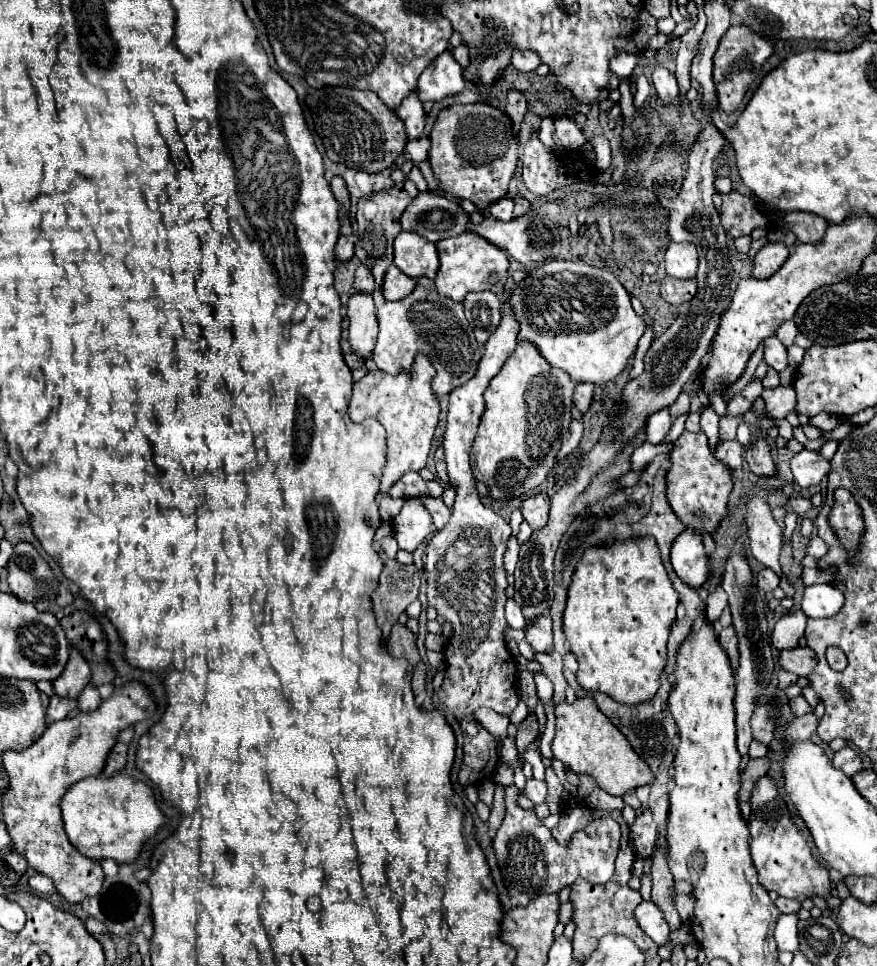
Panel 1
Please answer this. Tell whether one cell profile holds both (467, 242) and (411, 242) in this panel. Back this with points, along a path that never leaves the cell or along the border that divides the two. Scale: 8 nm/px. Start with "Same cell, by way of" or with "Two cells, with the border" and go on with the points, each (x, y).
Two cells, with the border (434, 280), (434, 277), (436, 276), (436, 273), (438, 273), (438, 269), (440, 266), (440, 260), (436, 244)

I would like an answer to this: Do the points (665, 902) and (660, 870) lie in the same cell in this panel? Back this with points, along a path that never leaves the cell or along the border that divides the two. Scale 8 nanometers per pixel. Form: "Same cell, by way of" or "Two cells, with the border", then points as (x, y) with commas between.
Same cell, by way of (662, 886)

